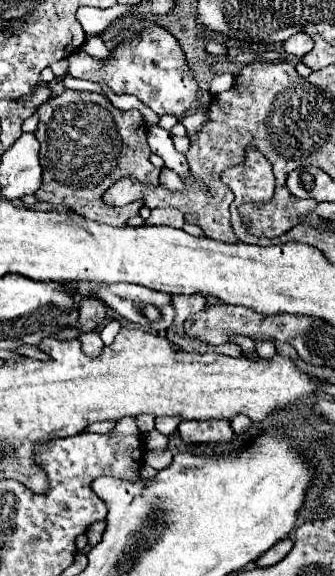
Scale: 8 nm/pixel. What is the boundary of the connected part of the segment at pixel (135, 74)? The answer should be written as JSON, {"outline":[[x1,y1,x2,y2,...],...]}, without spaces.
{"outline":[[158,25,146,27,136,41,118,45,108,61,96,61,94,57,78,49,68,57,68,63,70,63,68,67,70,77,104,83,118,95,122,93,136,95,146,107,150,107,158,115,172,113,176,117,182,117,182,113,188,111,196,101,198,83,194,81,184,61,184,51,180,49,178,41]]}

